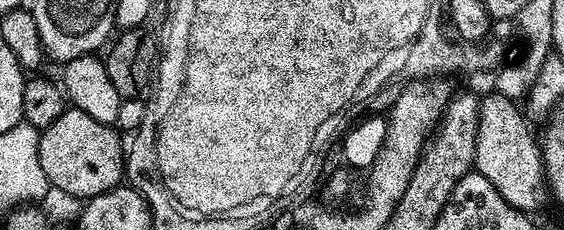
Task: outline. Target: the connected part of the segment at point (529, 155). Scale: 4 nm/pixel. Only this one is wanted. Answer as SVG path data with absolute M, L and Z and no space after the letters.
M497 93L482 95L478 104L478 132L474 167L492 182L496 191L518 211L534 213L543 201L544 164L542 147L530 132L531 124L515 100Z

